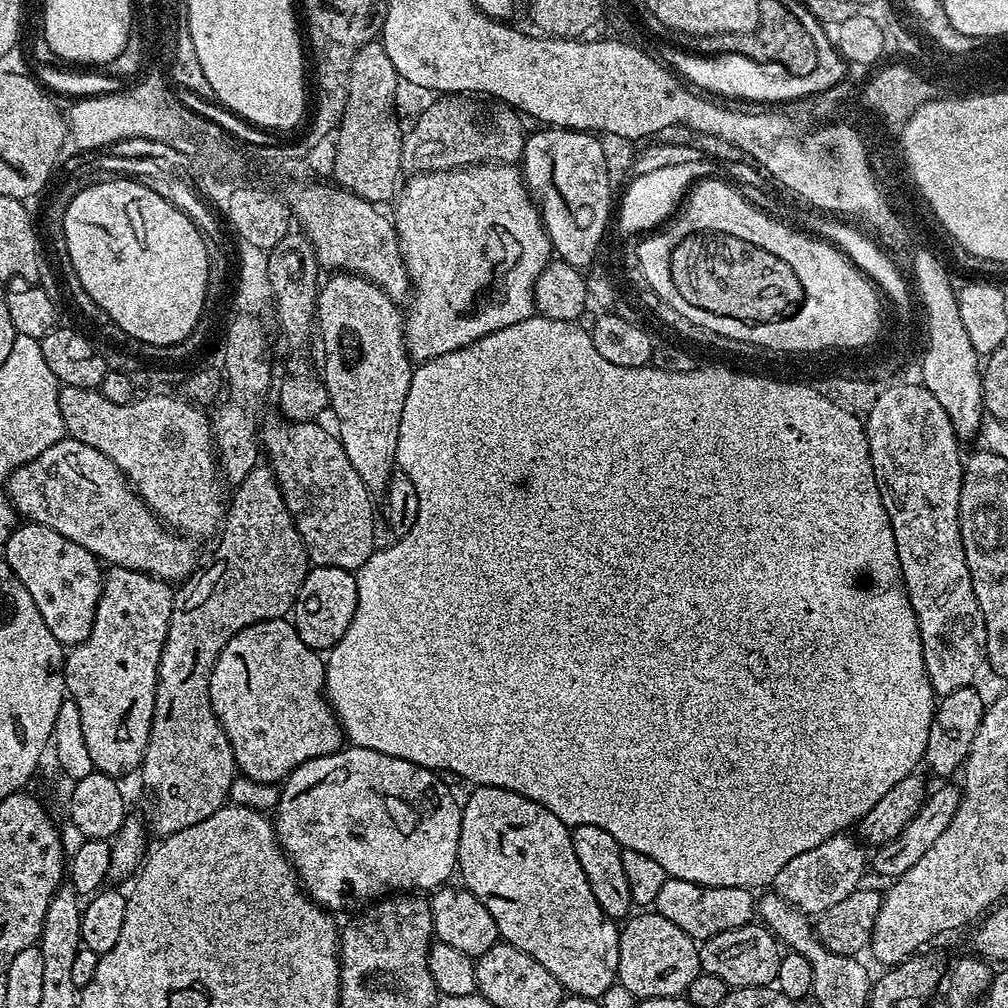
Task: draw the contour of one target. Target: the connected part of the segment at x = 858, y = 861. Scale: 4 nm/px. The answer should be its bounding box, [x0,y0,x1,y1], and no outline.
[771,834,866,918]

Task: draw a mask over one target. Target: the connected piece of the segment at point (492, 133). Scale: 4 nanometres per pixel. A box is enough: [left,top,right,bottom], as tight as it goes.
[401,94,525,172]

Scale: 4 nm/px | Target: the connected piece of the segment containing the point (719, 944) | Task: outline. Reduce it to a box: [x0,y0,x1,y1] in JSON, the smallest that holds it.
[699,922,782,989]

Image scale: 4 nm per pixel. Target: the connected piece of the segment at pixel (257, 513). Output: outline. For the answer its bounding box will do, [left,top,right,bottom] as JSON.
[138,466,310,838]

